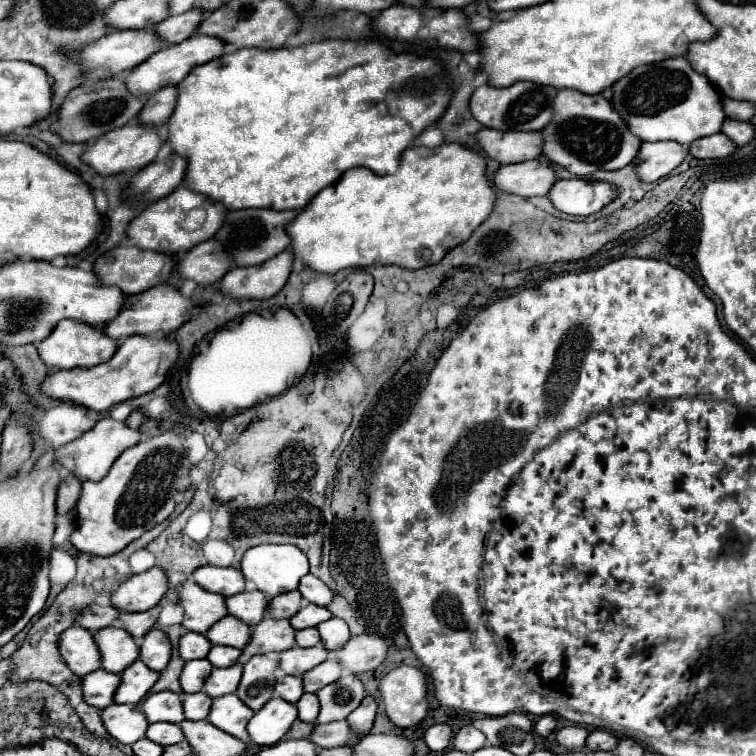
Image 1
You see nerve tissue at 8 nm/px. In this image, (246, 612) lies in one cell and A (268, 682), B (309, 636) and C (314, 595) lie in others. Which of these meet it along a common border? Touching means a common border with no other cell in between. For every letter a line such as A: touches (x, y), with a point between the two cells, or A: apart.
A: apart
B: apart
C: apart

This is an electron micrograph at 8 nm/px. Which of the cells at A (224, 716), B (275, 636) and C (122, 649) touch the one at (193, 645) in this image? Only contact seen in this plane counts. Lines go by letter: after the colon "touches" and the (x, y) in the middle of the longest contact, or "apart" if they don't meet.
A: apart
B: apart
C: apart

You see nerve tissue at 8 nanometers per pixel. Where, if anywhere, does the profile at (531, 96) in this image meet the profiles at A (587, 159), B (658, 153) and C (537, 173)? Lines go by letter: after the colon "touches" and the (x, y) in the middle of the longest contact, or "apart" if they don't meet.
A: touches (553, 110)
B: apart
C: apart

